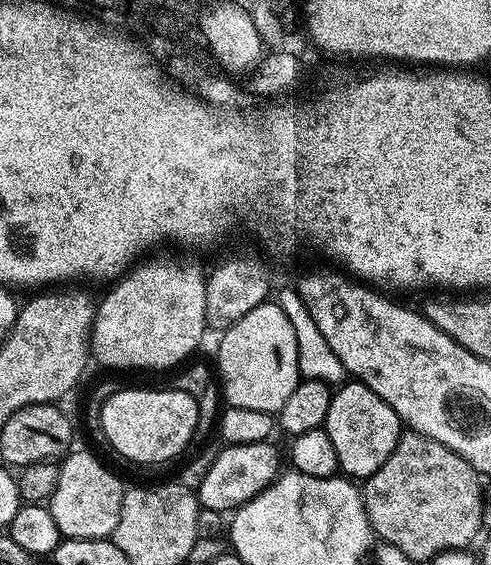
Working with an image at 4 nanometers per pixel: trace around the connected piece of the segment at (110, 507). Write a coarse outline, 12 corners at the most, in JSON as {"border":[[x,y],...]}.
{"border":[[84,450],[46,505],[64,538],[107,539],[125,483]]}

